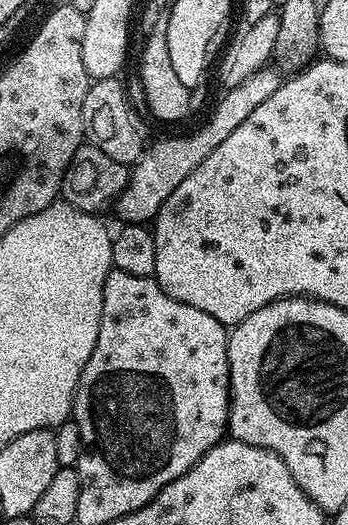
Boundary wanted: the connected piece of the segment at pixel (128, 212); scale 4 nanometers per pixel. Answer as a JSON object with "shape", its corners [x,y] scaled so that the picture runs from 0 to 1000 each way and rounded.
{"shape":[[[790,122],[756,124],[730,135],[730,143],[718,143],[718,150],[664,164],[647,175],[655,179],[624,196],[609,225],[578,246],[557,248],[543,261],[471,261],[440,276],[434,270],[402,305],[376,316],[362,356],[328,385],[328,400],[348,413],[342,419],[374,429],[434,423],[477,379],[500,371],[500,356],[511,356],[511,349],[523,349],[523,341],[534,341],[534,333],[546,333],[546,326],[557,326],[569,310],[580,310],[580,303],[592,303],[592,295],[603,295],[626,272],[641,272],[750,196],[764,196],[764,189],[799,173],[807,152],[807,133]]]}

